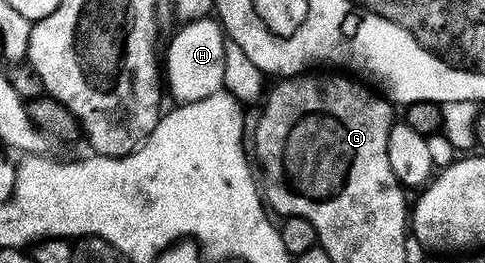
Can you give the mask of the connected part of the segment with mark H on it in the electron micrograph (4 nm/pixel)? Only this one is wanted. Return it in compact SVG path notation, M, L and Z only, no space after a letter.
M214 16L198 17L182 24L171 37L165 53L165 85L179 103L205 99L223 88L225 79L225 47L229 44L222 25Z

